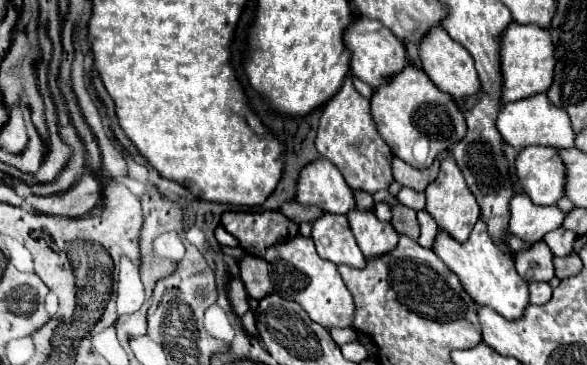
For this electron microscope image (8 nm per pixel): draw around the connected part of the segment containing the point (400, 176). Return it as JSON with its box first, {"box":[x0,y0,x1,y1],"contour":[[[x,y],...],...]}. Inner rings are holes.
{"box":[393,158,439,192],"contour":[[[393,158],[393,176],[395,176],[395,180],[401,186],[411,188],[415,192],[423,192],[427,188],[427,184],[437,178],[437,174],[439,174],[439,158],[435,158],[431,168],[425,168],[425,170],[417,170],[417,168],[409,166],[407,162],[403,162],[401,158]]]}

